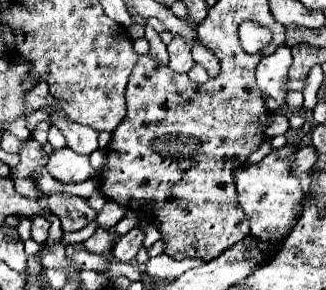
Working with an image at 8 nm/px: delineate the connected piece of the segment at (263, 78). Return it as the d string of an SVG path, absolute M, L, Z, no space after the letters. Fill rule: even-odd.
M287 45L277 47L277 51L263 57L261 63L257 65L257 83L269 113L275 113L277 109L281 109L285 101L289 65L291 65L291 51Z

